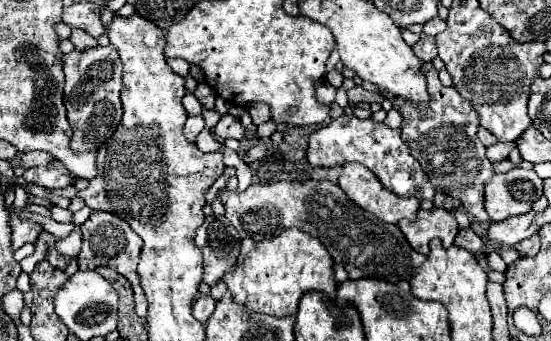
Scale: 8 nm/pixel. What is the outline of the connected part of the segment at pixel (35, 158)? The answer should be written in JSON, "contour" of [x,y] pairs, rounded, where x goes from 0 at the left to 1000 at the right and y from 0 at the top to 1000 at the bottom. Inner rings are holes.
{"contour":[[[54,443],[40,452],[38,487],[44,496],[76,487],[76,481],[94,481],[94,469],[102,469],[98,457],[87,457],[82,443]]]}

